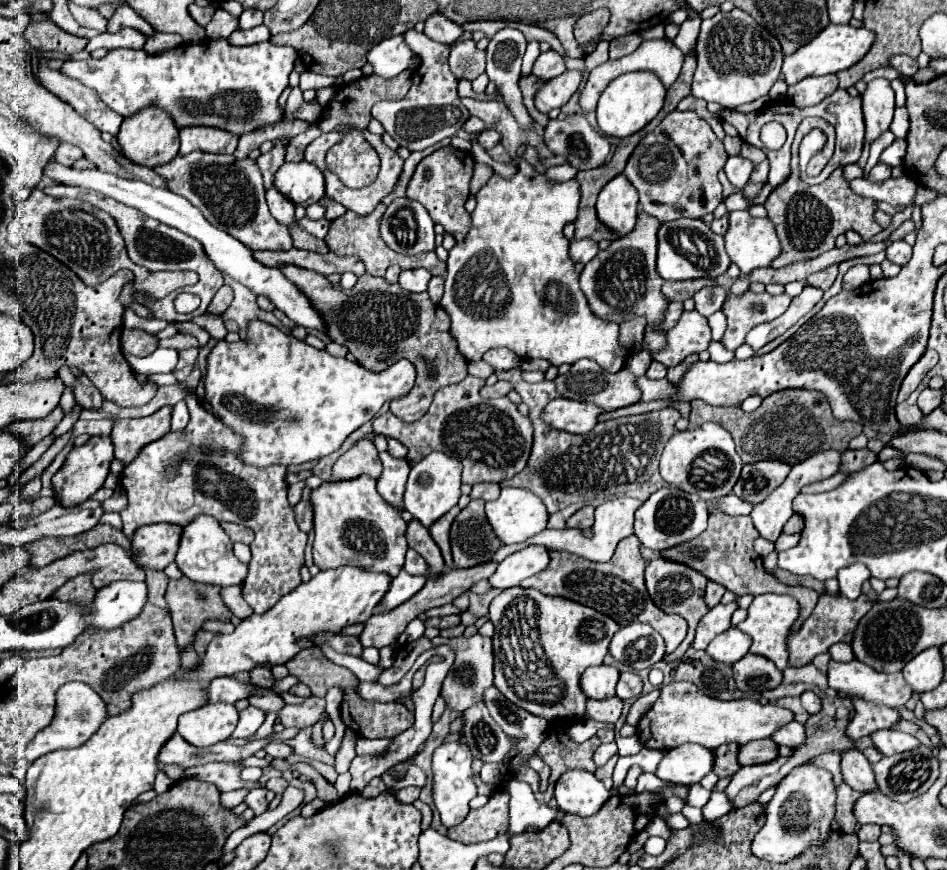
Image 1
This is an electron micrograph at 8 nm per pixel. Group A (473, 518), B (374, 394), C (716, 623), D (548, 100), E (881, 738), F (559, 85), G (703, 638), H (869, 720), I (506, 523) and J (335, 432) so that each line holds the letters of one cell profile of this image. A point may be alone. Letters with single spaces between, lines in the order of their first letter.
A
B J
C G
D F
E
H
I

